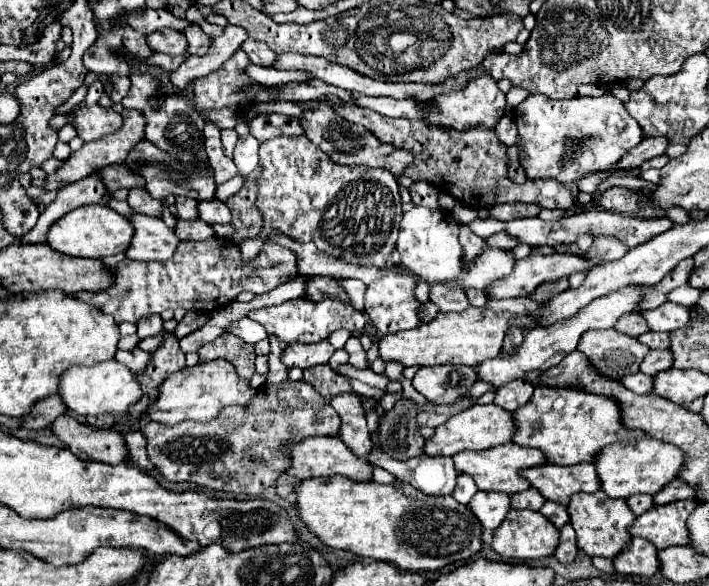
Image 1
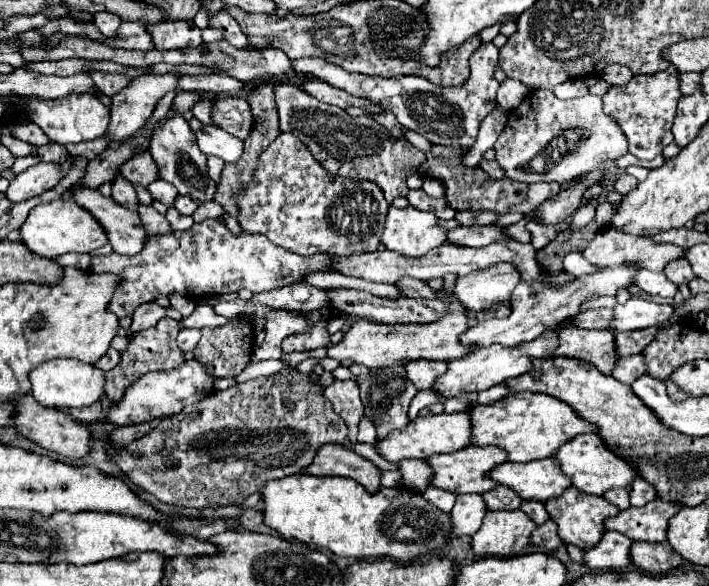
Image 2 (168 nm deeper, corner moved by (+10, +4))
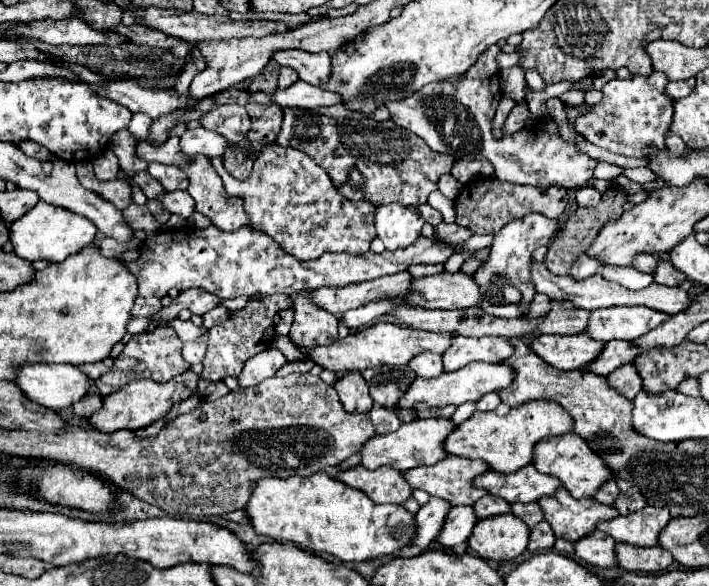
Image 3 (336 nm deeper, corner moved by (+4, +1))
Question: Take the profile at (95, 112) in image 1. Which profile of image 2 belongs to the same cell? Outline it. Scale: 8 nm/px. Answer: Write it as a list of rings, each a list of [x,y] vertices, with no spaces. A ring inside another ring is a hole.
[[[73,93],[59,99],[25,97],[25,101],[19,101],[17,95],[5,95],[1,99],[7,107],[7,113],[13,113],[15,117],[29,117],[35,125],[39,125],[49,135],[51,141],[59,145],[97,139],[107,131],[109,125],[109,109],[93,93],[79,93],[79,95]]]

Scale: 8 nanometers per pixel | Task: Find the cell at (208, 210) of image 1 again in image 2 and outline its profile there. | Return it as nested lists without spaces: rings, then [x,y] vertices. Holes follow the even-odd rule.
[[[179,195],[177,197],[177,211],[181,215],[193,215],[193,211],[199,207],[201,203],[199,201],[193,201],[193,197],[185,197],[185,195]]]

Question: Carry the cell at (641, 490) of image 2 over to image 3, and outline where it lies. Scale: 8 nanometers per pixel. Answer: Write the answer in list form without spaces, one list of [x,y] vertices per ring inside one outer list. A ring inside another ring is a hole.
[[[619,480],[617,486],[619,486],[619,496],[617,496],[613,508],[617,508],[621,516],[637,512],[637,510],[641,510],[641,508],[647,506],[647,502],[645,502],[643,494],[639,492],[639,488],[627,484],[625,480]]]

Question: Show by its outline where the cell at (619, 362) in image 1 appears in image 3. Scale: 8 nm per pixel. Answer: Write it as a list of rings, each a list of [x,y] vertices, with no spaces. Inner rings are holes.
[[[581,332],[575,336],[539,336],[529,346],[541,360],[557,370],[579,370],[589,364],[605,344]]]

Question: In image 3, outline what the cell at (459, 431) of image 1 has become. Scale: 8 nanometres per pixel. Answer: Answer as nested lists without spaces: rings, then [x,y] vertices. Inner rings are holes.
[[[417,418],[411,424],[401,424],[401,428],[397,432],[373,436],[371,440],[367,440],[367,444],[363,444],[361,466],[365,466],[367,470],[375,470],[379,466],[391,466],[399,472],[407,472],[407,470],[423,466],[423,464],[435,464],[435,462],[443,460],[443,456],[447,456],[447,452],[443,450],[443,440],[447,438],[447,434],[453,428],[455,428],[453,422],[445,420],[445,418],[429,418],[429,420]]]

